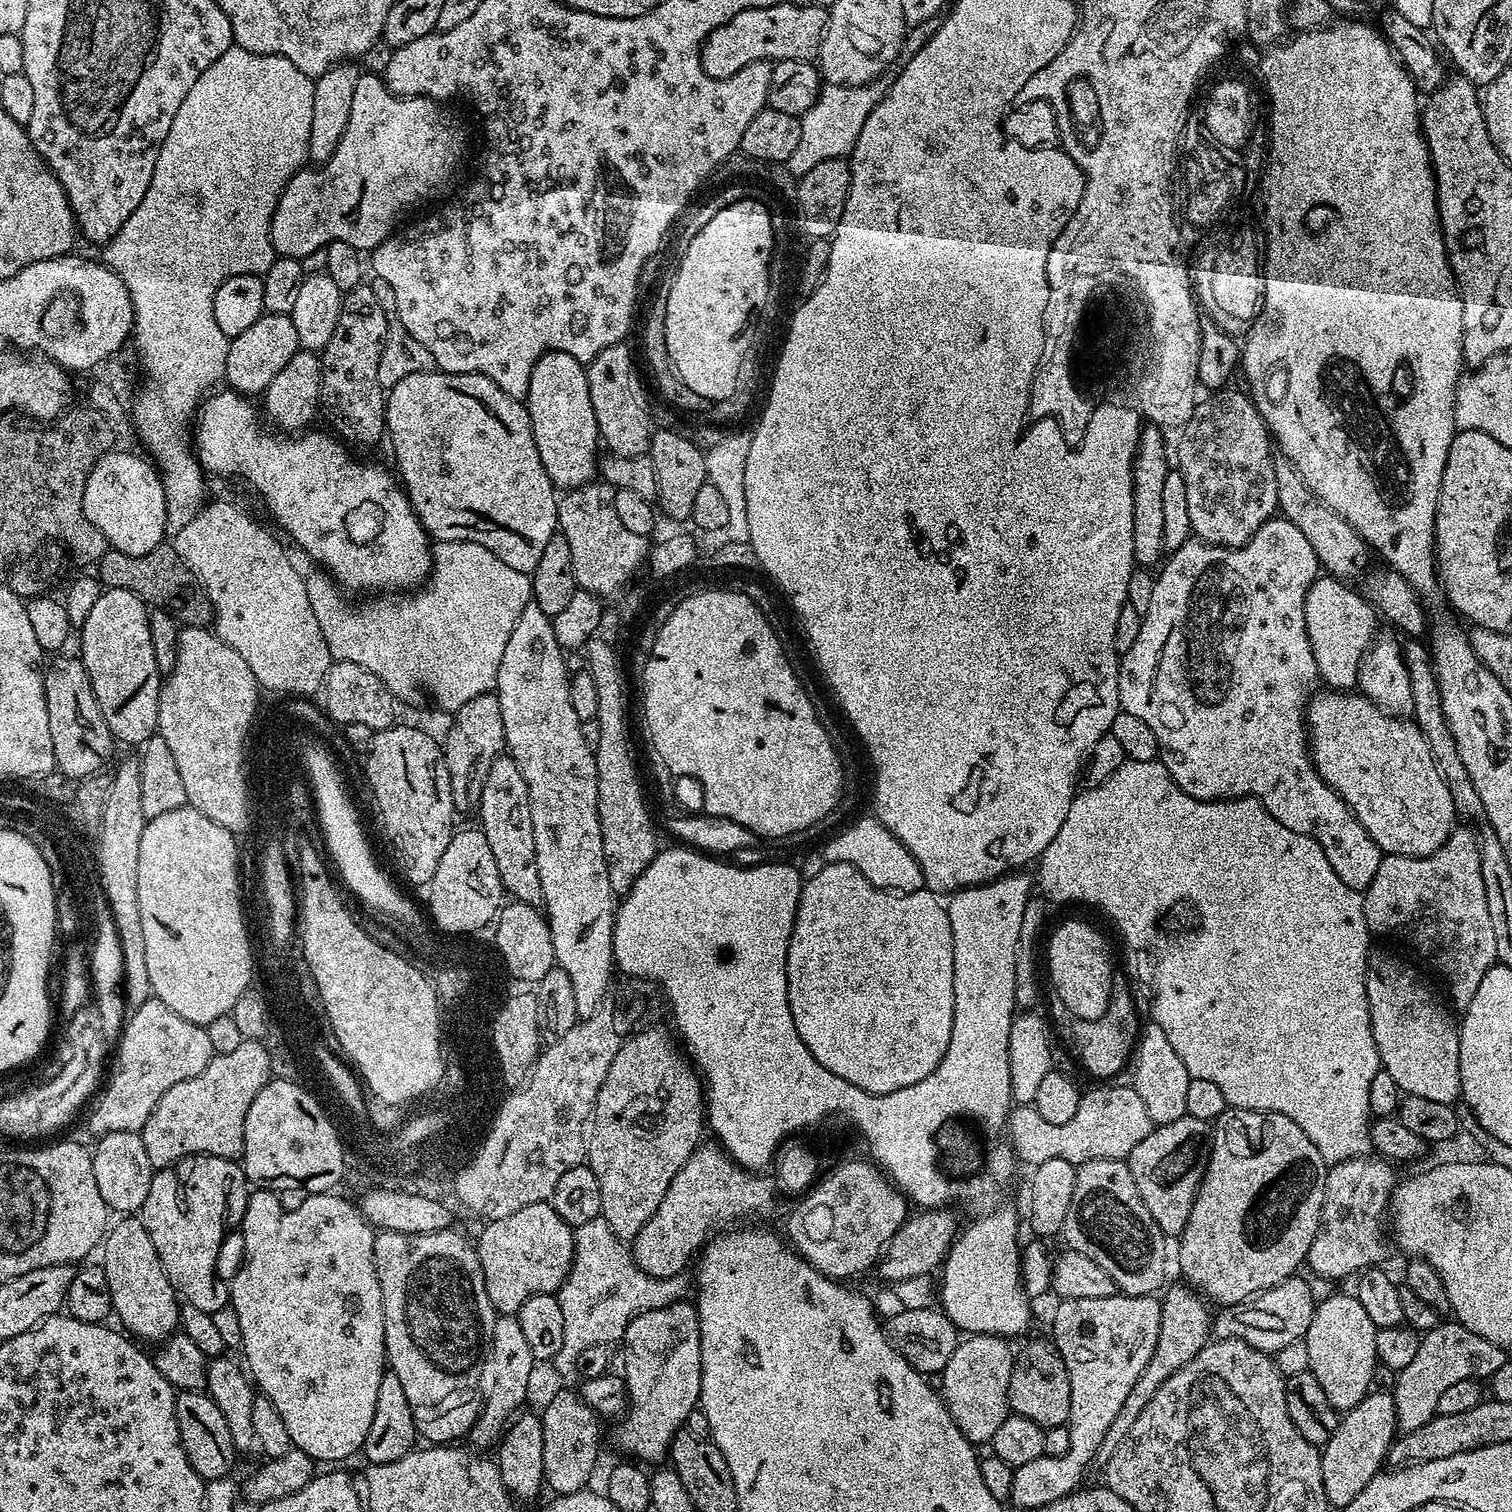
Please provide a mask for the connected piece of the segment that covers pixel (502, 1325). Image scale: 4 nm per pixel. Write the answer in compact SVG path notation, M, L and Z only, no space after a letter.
M497 1315L494 1322L494 1334L490 1341L490 1356L491 1352L492 1360L496 1363L496 1377L492 1380L492 1389L489 1390L488 1397L484 1400L484 1409L481 1410L476 1425L473 1428L471 1425L470 1428L470 1436L472 1432L473 1440L471 1443L480 1450L484 1450L487 1444L495 1445L499 1441L506 1425L517 1411L515 1408L528 1396L528 1383L532 1380L534 1361L526 1337L522 1335L519 1315Z

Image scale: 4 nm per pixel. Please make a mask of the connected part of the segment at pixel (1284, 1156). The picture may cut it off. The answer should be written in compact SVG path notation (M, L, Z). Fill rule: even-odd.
M1229 1106L1214 1122L1208 1168L1196 1191L1190 1218L1178 1237L1180 1272L1185 1276L1187 1287L1213 1305L1227 1306L1251 1300L1257 1292L1265 1292L1267 1288L1297 1275L1318 1234L1327 1177L1328 1168L1322 1154L1318 1154L1318 1146L1306 1138L1298 1122L1277 1112L1255 1112ZM1240 1228L1286 1228L1286 1240L1278 1240L1270 1254L1254 1252L1244 1244Z

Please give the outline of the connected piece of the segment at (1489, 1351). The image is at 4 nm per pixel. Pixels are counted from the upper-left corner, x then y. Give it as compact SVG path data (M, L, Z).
M1455 1320L1442 1322L1420 1337L1418 1355L1398 1373L1395 1392L1445 1392L1457 1382L1486 1380L1508 1359L1507 1353Z

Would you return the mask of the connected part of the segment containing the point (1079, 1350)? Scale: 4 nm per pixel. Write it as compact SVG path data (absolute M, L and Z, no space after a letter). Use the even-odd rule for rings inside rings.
M1117 1294L1110 1298L1074 1298L1060 1300L1052 1312L1051 1339L1066 1362L1066 1370L1070 1374L1070 1450L1062 1454L1062 1458L1039 1456L1034 1462L1026 1462L1026 1466L1014 1469L1014 1486L1012 1487L1011 1507L1035 1510L1038 1506L1046 1506L1050 1502L1058 1502L1058 1498L1066 1498L1077 1491L1085 1483L1084 1471L1091 1465L1098 1454L1098 1446L1102 1446L1102 1438L1106 1438L1106 1430L1110 1430L1110 1422L1118 1418L1118 1410L1122 1410L1122 1402L1130 1395L1134 1382L1146 1370L1146 1364L1158 1346L1160 1330L1161 1301L1155 1295L1125 1296Z

